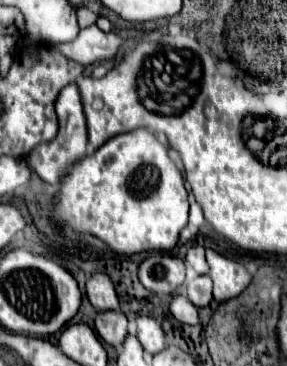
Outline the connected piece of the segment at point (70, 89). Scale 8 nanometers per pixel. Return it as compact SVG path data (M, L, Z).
M72 82L68 84L56 100L56 114L58 114L58 122L60 122L60 130L56 134L56 138L52 142L44 142L38 144L26 158L28 166L33 172L44 181L52 185L59 185L62 176L66 174L66 170L70 168L70 164L74 164L76 160L84 158L86 154L86 146L88 146L88 130L86 130L86 116L84 116L84 108L82 108L82 98L80 98L80 90L78 84Z

